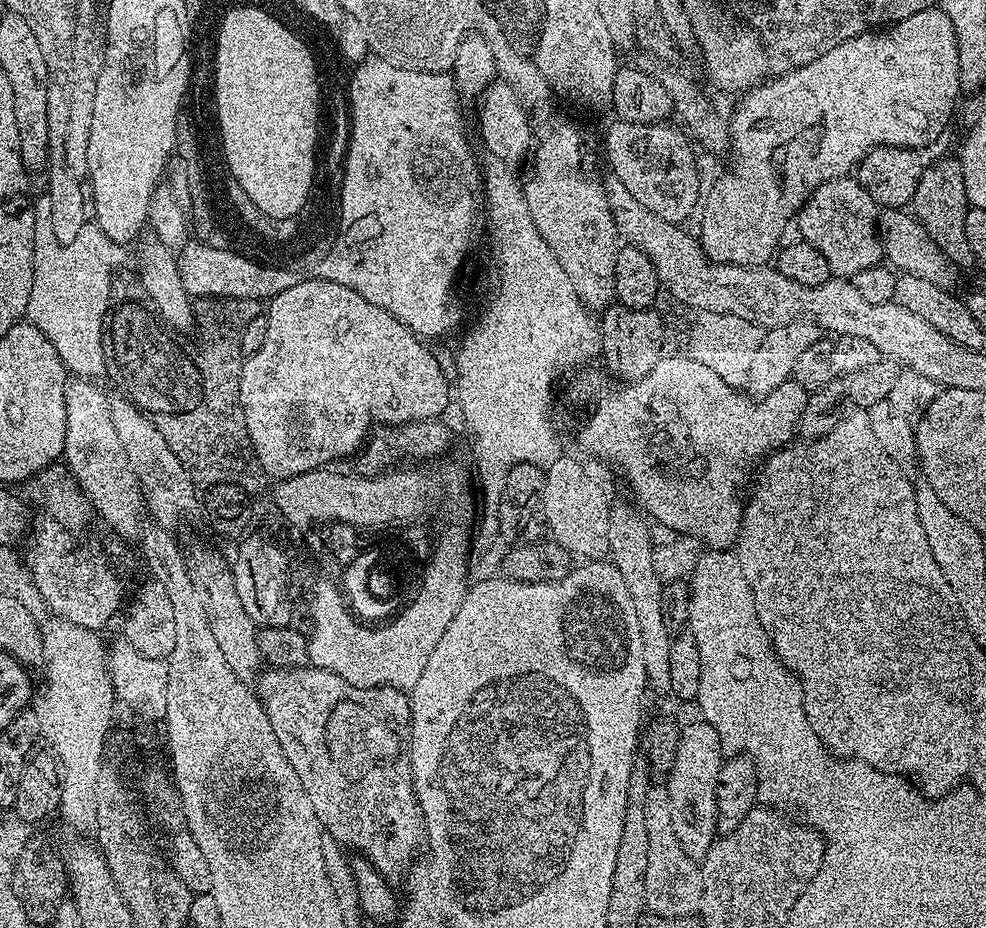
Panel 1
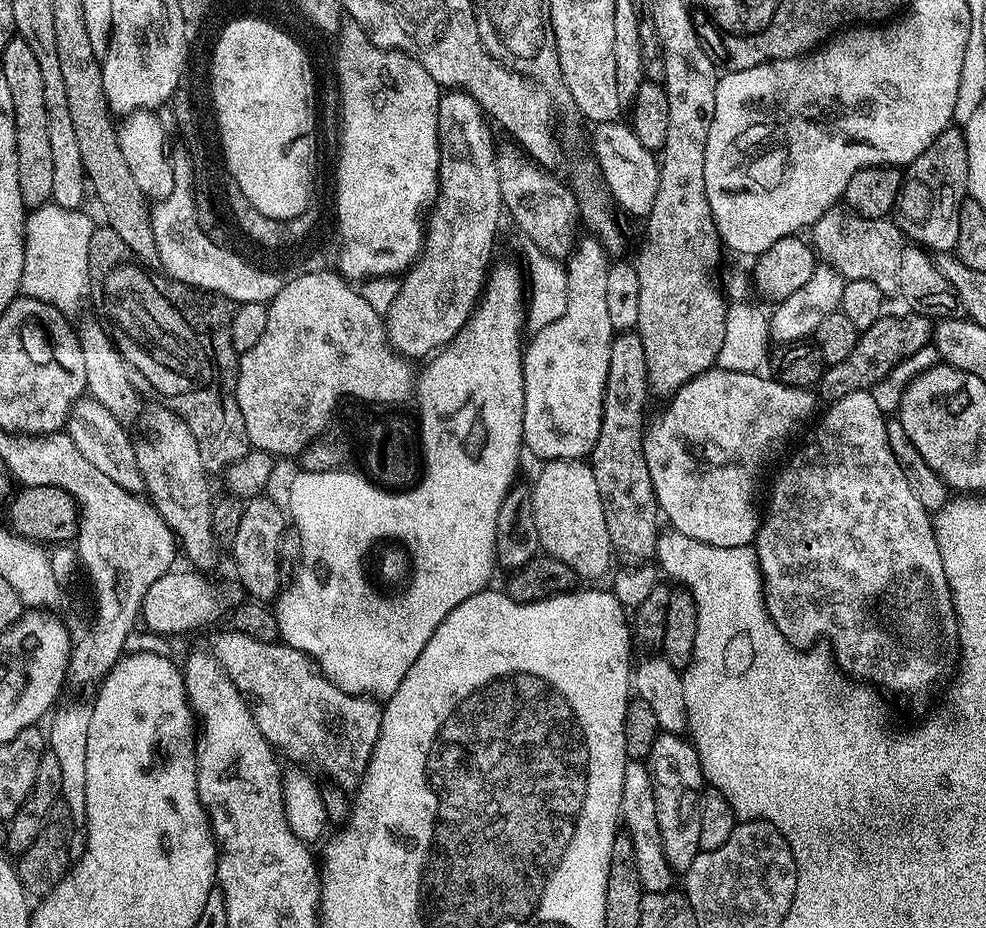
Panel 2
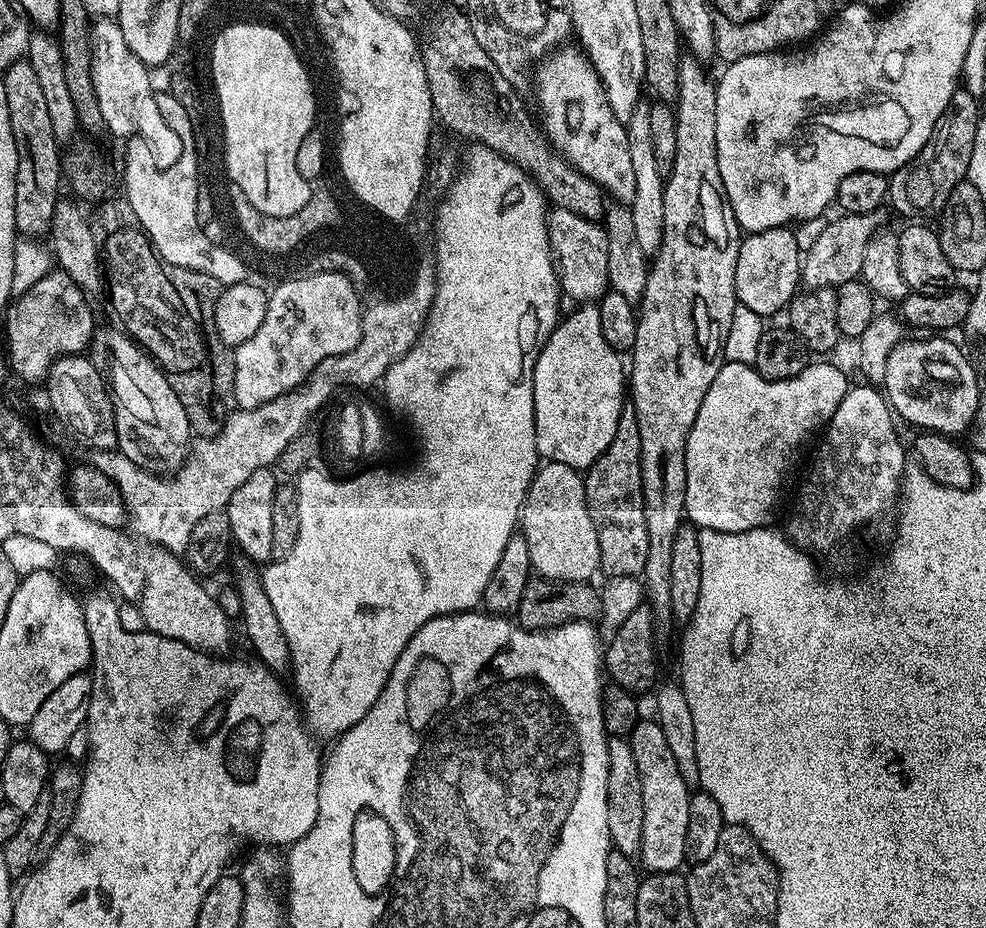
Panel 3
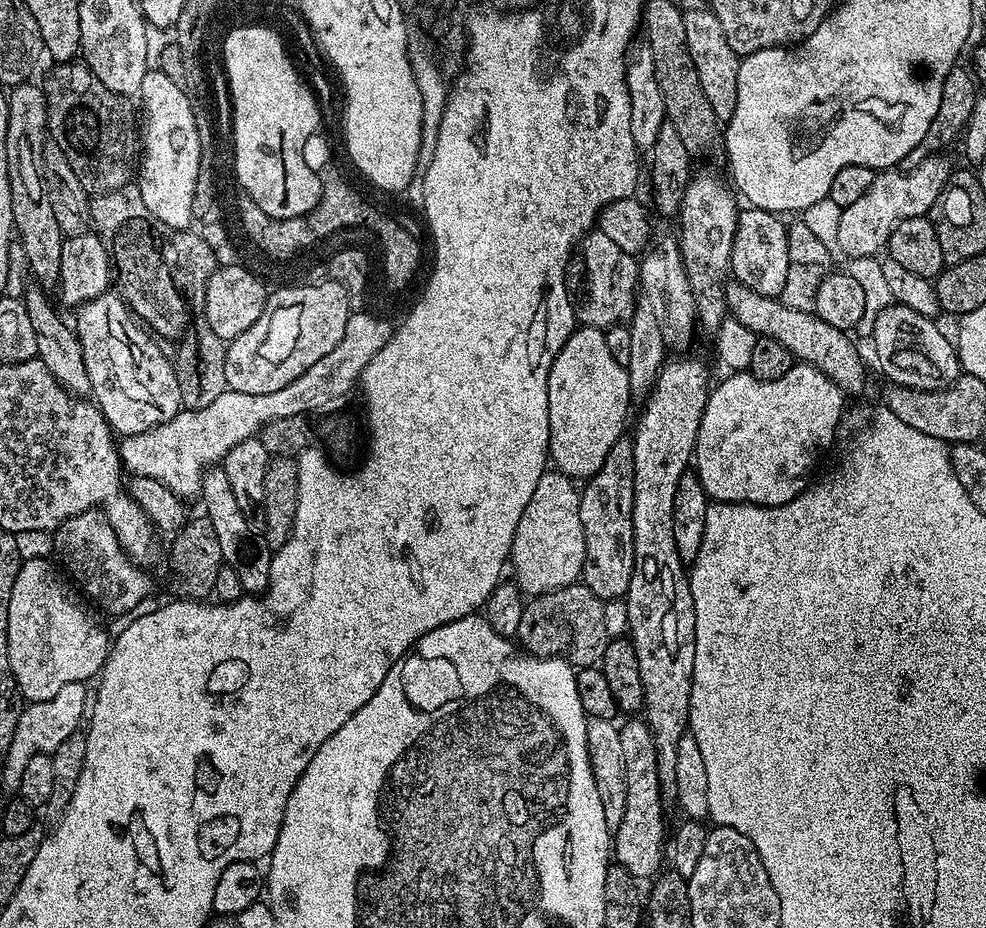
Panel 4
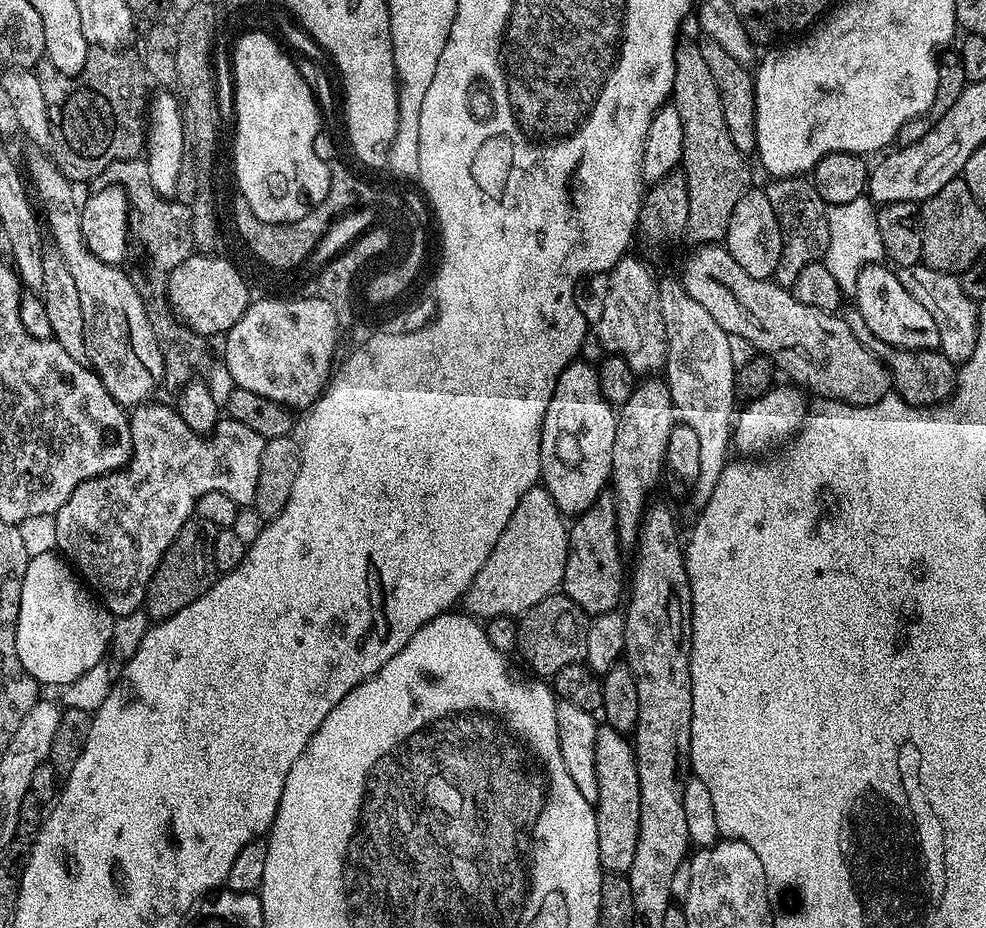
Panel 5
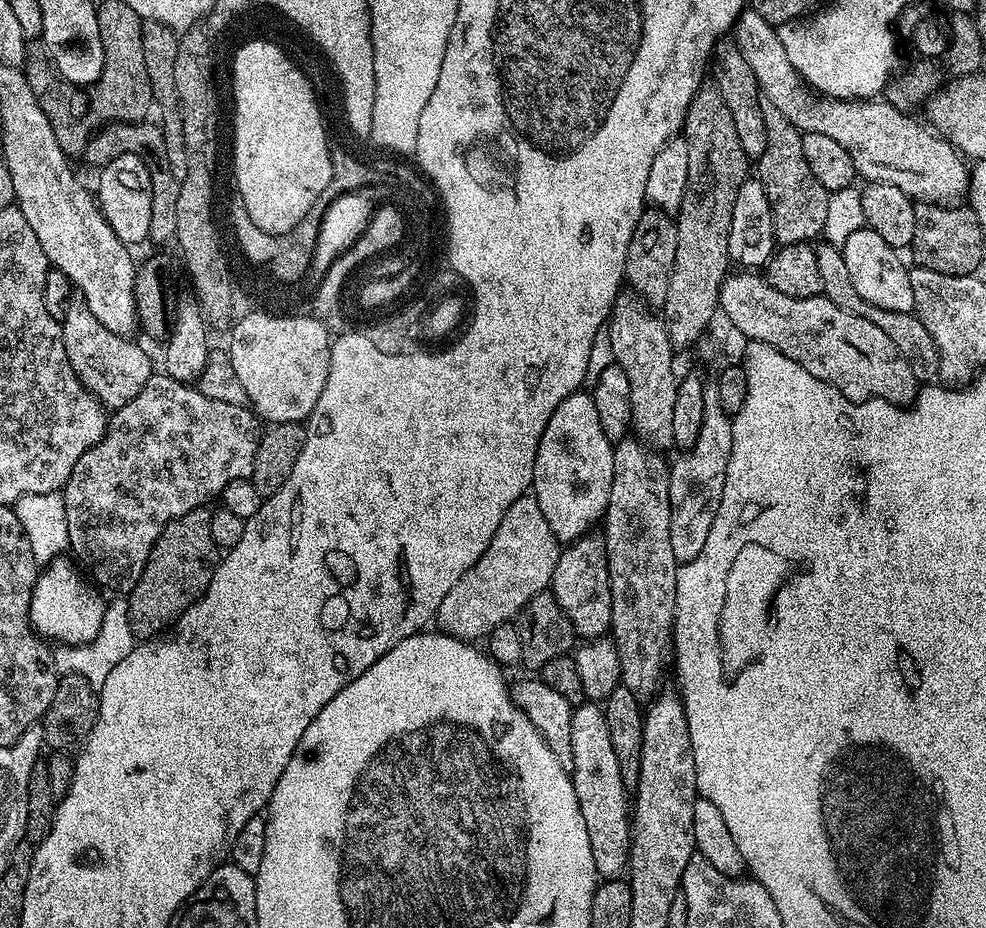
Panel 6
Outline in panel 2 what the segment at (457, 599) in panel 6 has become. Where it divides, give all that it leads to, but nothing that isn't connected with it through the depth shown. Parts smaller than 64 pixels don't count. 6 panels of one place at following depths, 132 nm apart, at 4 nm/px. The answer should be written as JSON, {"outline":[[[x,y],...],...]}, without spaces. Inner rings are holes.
{"outline":[[[549,460],[543,467],[536,484],[531,485],[534,522],[538,526],[541,549],[547,555],[566,562],[566,566],[575,570],[577,577],[588,579],[585,581],[596,582],[599,576],[607,577],[613,567],[614,549],[591,463],[584,460]]]}

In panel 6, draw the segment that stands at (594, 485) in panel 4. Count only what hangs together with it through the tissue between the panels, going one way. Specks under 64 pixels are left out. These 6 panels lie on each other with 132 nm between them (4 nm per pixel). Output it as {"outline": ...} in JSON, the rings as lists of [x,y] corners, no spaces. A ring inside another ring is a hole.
{"outline":[[[593,530],[585,536],[579,536],[561,551],[554,566],[550,591],[558,606],[562,606],[566,618],[570,618],[570,626],[581,641],[598,640],[609,635],[612,603],[603,531]]]}

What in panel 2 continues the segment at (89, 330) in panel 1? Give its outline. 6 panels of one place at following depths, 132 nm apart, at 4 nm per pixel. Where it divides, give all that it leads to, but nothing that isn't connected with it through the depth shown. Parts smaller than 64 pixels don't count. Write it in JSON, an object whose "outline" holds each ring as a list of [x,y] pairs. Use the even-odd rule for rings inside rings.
{"outline":[[[51,202],[31,209],[24,221],[21,293],[54,306],[69,318],[75,317],[76,308],[84,304],[84,284],[91,285],[94,280],[88,267],[94,259],[92,236],[96,230],[97,225],[92,224],[84,210],[63,208]]]}

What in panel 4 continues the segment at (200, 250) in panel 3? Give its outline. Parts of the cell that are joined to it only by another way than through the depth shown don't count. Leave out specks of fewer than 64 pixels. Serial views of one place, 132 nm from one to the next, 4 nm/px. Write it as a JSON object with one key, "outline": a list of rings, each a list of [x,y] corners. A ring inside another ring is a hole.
{"outline":[[[150,70],[142,78],[139,99],[144,99],[142,112],[142,159],[138,164],[138,183],[142,202],[154,218],[158,218],[167,228],[184,230],[193,223],[191,202],[194,200],[195,183],[198,181],[200,142],[195,120],[188,112],[187,100],[181,95],[176,83],[159,70]]]}

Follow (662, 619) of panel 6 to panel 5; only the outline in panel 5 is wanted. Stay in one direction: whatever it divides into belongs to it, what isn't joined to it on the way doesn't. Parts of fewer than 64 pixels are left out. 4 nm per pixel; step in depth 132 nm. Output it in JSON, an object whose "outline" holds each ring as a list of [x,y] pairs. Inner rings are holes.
{"outline":[[[660,378],[641,379],[632,389],[630,398],[619,405],[610,480],[614,485],[616,525],[621,545],[635,545],[639,541],[644,513],[648,511],[653,499],[652,491],[659,486],[660,480],[662,484],[662,477],[665,475],[666,446],[670,442],[670,430],[677,422],[676,405],[672,402],[667,383]]]}

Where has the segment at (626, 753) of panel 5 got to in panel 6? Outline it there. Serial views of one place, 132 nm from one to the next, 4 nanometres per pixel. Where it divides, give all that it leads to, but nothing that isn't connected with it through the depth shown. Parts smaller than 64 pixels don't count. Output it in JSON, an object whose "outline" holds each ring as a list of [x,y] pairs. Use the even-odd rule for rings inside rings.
{"outline":[[[585,702],[573,707],[570,742],[570,775],[586,830],[590,834],[590,850],[594,854],[596,875],[600,878],[619,877],[628,866],[630,792],[622,782],[622,770],[618,770],[618,758],[610,742],[610,726],[606,726],[604,710],[599,703]]]}

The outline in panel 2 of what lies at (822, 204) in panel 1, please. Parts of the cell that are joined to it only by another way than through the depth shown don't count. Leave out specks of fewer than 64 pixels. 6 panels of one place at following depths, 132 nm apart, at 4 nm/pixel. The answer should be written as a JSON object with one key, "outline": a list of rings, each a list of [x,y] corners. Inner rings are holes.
{"outline":[[[837,206],[826,210],[826,214],[822,214],[822,218],[818,218],[818,222],[812,225],[810,243],[818,253],[819,259],[831,266],[845,281],[874,282],[878,290],[886,294],[896,294],[900,291],[898,270],[902,266],[906,237],[901,225],[891,224],[892,222],[888,218],[866,218],[847,206]]]}

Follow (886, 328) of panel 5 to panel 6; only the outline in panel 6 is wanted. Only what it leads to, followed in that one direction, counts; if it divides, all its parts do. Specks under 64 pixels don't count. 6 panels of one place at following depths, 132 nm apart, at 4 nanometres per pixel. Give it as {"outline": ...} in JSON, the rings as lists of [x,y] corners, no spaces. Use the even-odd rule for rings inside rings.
{"outline":[[[865,226],[846,238],[842,251],[846,270],[850,270],[850,282],[854,282],[854,290],[858,290],[866,302],[882,306],[882,310],[913,311],[914,290],[910,290],[909,265],[900,261],[901,253],[897,249],[886,246],[886,241],[879,234]]]}

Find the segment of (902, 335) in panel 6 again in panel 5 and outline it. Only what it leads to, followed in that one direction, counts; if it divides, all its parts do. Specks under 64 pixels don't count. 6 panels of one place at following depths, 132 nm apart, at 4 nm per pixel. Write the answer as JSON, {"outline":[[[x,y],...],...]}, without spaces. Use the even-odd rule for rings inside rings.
{"outline":[[[854,306],[843,309],[842,315],[846,326],[876,356],[884,361],[890,377],[891,387],[895,395],[900,396],[908,404],[917,406],[936,406],[941,402],[947,401],[951,397],[956,387],[956,377],[958,375],[957,365],[947,360],[944,353],[939,350],[929,350],[926,352],[910,352],[906,348],[896,348],[892,344],[882,342],[866,326],[866,318]]]}

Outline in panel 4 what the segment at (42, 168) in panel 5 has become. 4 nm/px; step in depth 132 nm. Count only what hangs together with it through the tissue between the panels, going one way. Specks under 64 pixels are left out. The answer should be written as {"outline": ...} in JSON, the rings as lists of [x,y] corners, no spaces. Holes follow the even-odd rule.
{"outline":[[[112,290],[103,292],[101,296],[79,305],[77,312],[80,313],[76,316],[74,331],[82,346],[82,358],[86,362],[86,374],[90,378],[90,392],[91,395],[96,395],[95,403],[113,433],[121,437],[133,436],[170,422],[170,418],[182,411],[180,387],[171,359],[166,355],[165,349],[163,352],[159,348],[161,345],[141,327],[119,294]]]}

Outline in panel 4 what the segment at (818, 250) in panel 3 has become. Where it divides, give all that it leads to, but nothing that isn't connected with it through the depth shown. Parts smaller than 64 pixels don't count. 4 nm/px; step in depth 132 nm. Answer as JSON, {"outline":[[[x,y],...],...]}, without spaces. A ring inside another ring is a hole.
{"outline":[[[943,155],[928,156],[917,168],[909,170],[880,170],[876,172],[874,182],[870,182],[866,194],[858,198],[851,206],[840,210],[838,234],[834,244],[845,252],[845,257],[876,256],[887,245],[894,226],[906,218],[928,216],[931,213],[938,194],[944,183],[954,171],[954,165],[943,160]]]}

